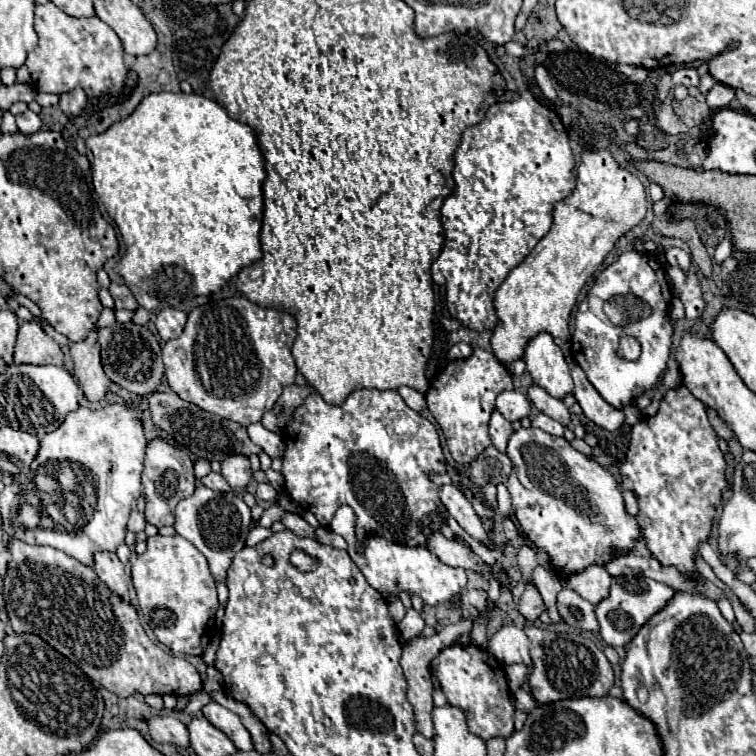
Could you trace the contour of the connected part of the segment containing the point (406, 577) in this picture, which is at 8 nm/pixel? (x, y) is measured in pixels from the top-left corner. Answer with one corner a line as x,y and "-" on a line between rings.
342,505
336,511
336,515
334,515
332,523
330,523
330,529
346,539
350,559
362,571
362,575
366,577
366,581
382,597
388,597
390,601
396,601
398,593
404,591
404,593
418,595
424,601
424,605
434,607
438,603
450,601
452,597
460,595
462,589
466,587
466,581
468,581
466,579
466,571
460,569
460,567
444,565
428,549
412,549
412,547
404,547
404,545
392,543
388,539
382,539
382,537
370,537
366,541
366,549
358,551
358,547
356,547
356,535
354,535
354,513
352,513
352,509
348,505

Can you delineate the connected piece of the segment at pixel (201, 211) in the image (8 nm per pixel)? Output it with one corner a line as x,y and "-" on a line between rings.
152,93
142,99
142,103
136,107
136,111
114,123
108,131
92,135
86,139
86,145
90,147
94,155
92,163
92,183
94,193
101,203
106,207
108,215
114,219
114,223
120,229
120,235
126,243
126,253
116,265
116,273
126,281
126,285
136,285
140,291
156,297
162,303
168,303
170,307
178,307
182,301
198,297
198,295
210,295
220,291
230,277
234,277
240,269
252,265
262,257
260,249
260,223
256,217
262,215
262,181
266,179
266,169
264,169
264,159
256,143
254,131
228,117
226,109
218,105
216,101
210,101
202,95
186,95
186,93

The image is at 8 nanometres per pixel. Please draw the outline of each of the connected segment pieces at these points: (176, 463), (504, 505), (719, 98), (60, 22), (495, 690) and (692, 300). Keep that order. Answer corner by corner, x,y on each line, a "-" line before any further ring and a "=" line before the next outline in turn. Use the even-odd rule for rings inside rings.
154,439
146,447
146,459
144,459
144,473
142,473
142,485
144,485
144,499
146,499
146,521
164,527
174,525
174,509
180,499
186,499
194,493
194,473
192,473
192,459
186,451
176,449
174,445
168,445
162,439
=
498,483
498,485
496,485
496,489
498,489
498,509
502,511
502,515
510,517
514,513
510,493
508,493
508,489
506,489
502,483
=
716,83
708,95
706,95
706,105
710,111
718,111
722,107
728,107
728,103
734,99
734,89
730,89
728,85
=
48,1
44,5
36,5
34,29
40,41
28,55
26,67
36,91
62,95
76,87
82,87
88,99
92,99
124,89
128,75
128,69
124,65
124,49
114,29
108,27
104,21
100,21
98,17
70,17
52,1
=
472,643
468,647
454,645
452,649
444,649
432,661
432,665
434,665
434,675
438,677
448,703
460,707
466,713
470,733
482,737
484,741
492,737
512,735
514,731
512,693
508,689
500,663
494,657
490,657
488,651
482,651
=
670,267
666,271
666,279
672,285
674,293
686,307
686,319
698,319
704,313
704,299
700,289
700,279
696,275
688,275
678,267

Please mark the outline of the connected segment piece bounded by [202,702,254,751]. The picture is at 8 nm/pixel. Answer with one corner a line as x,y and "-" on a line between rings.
210,702
205,705
202,713
216,729
220,729
222,733
226,733
232,739
232,743
236,745
236,749
240,749
240,751
254,749
252,739
250,739
250,733
242,725
242,721
240,721
240,717
236,713
232,713
232,711
217,702

